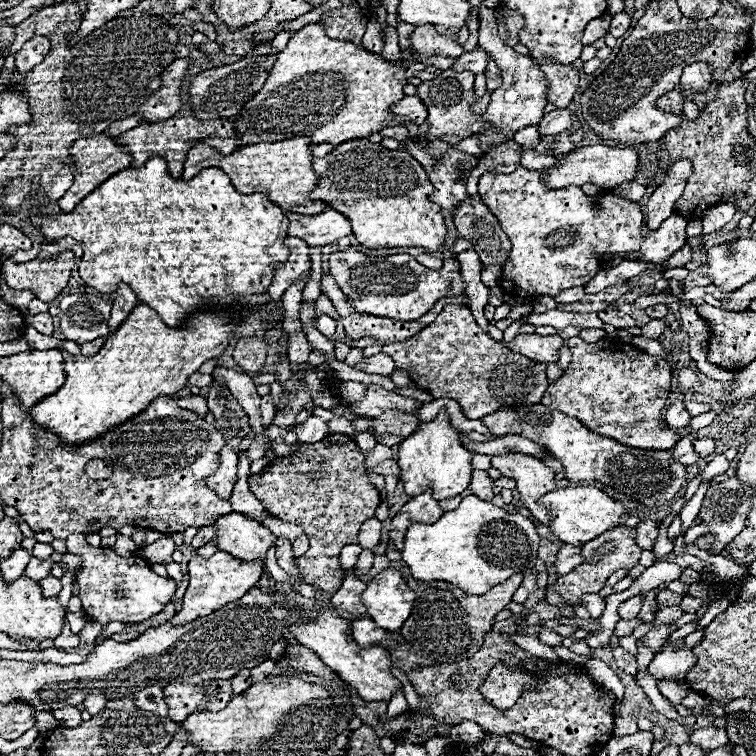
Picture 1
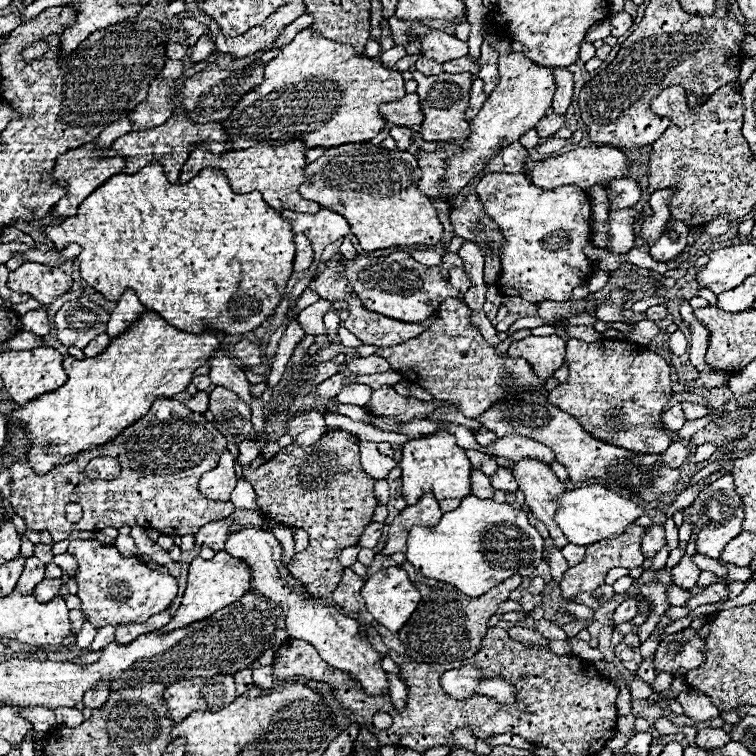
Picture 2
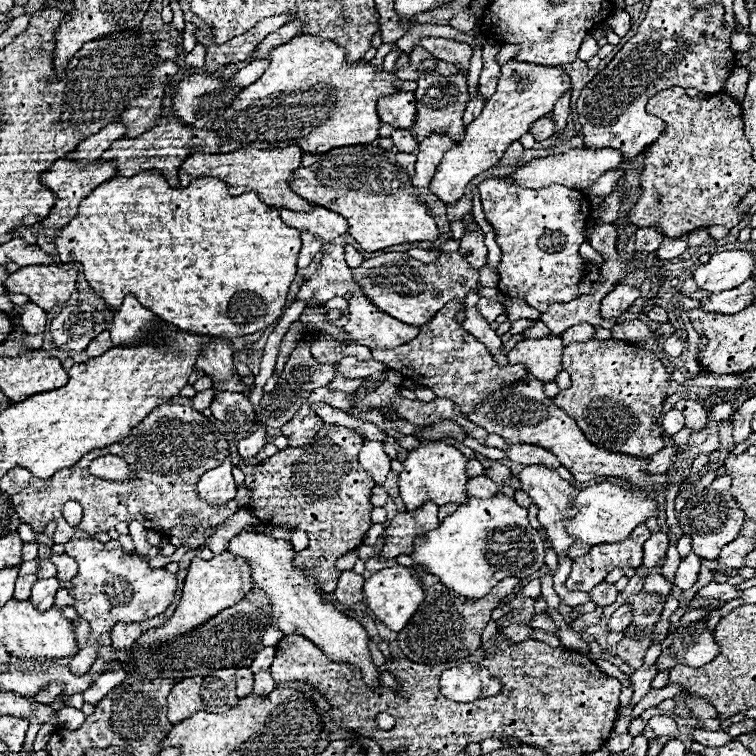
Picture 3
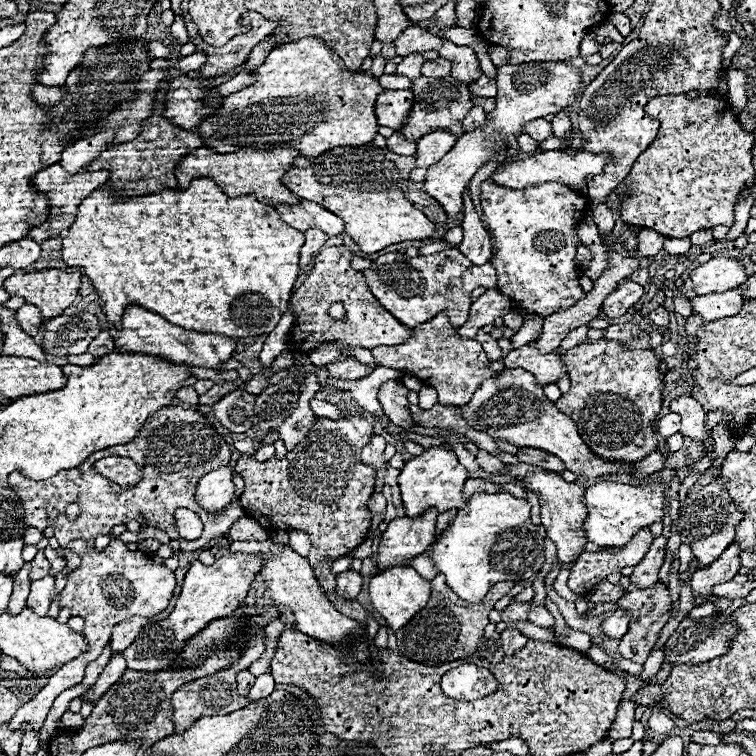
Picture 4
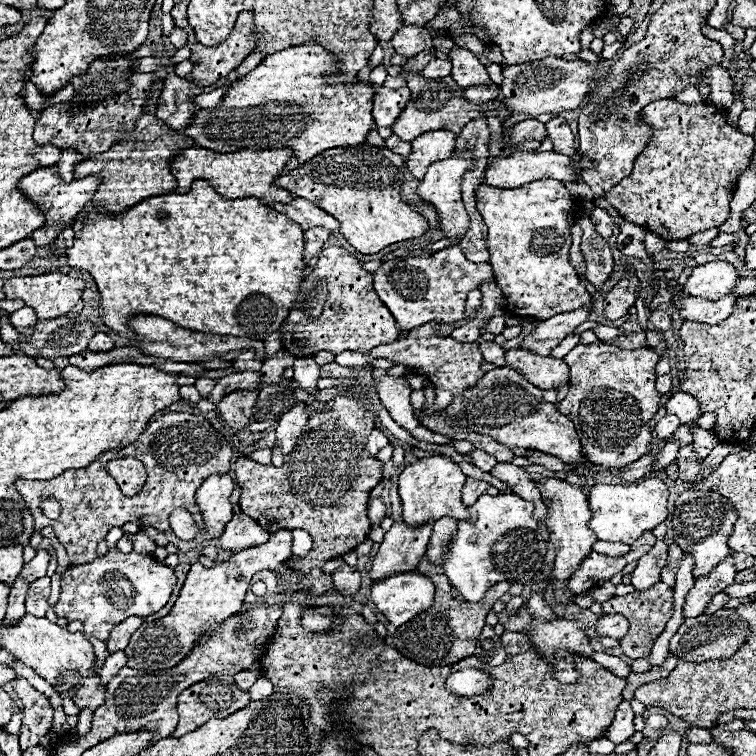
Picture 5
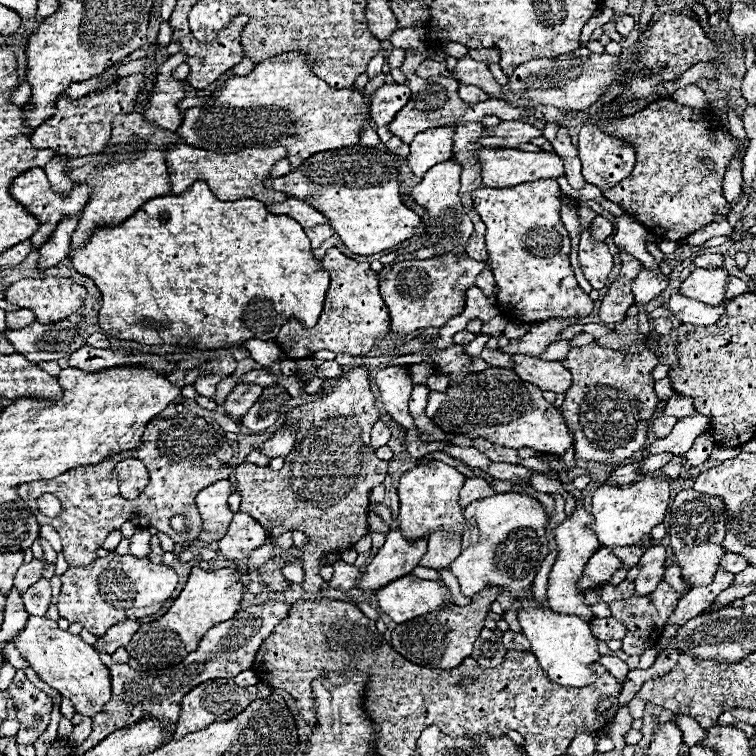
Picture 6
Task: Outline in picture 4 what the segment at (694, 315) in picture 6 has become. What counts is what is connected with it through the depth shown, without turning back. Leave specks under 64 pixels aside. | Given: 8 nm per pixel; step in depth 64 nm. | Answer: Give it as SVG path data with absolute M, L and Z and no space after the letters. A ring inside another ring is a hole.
M740 288L728 290L724 294L708 294L708 296L696 296L692 300L692 314L702 316L708 322L718 322L722 318L738 314L742 308L742 294Z

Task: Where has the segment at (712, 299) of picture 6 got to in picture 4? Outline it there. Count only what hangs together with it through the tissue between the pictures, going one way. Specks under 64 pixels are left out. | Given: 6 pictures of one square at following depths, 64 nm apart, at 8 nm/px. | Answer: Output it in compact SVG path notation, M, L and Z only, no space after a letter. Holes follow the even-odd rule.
M712 258L706 264L700 264L690 272L692 288L698 296L722 294L726 290L738 288L746 282L744 266L732 258Z

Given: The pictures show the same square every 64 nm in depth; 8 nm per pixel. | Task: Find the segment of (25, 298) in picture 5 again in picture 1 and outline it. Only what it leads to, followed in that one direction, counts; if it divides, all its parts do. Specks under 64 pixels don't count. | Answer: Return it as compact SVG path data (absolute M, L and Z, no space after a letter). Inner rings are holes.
M62 252L52 260L30 260L24 264L14 264L6 260L2 272L6 274L6 284L14 290L30 290L42 302L52 302L70 280L74 268L74 254Z

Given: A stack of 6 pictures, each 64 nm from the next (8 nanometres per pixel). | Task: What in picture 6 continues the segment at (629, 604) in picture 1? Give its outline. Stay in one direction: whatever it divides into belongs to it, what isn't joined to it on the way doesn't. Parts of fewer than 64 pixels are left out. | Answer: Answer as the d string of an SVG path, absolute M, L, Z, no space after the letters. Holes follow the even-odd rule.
M592 618L590 626L592 626L592 634L604 642L622 640L622 636L626 634L626 626L614 618Z

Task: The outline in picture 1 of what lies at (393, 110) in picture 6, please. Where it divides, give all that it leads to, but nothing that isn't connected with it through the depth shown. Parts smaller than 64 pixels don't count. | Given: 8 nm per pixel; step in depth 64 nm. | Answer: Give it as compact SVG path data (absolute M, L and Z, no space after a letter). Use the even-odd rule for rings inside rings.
M404 96L400 102L390 106L390 114L412 124L422 124L426 120L426 108L418 96Z

